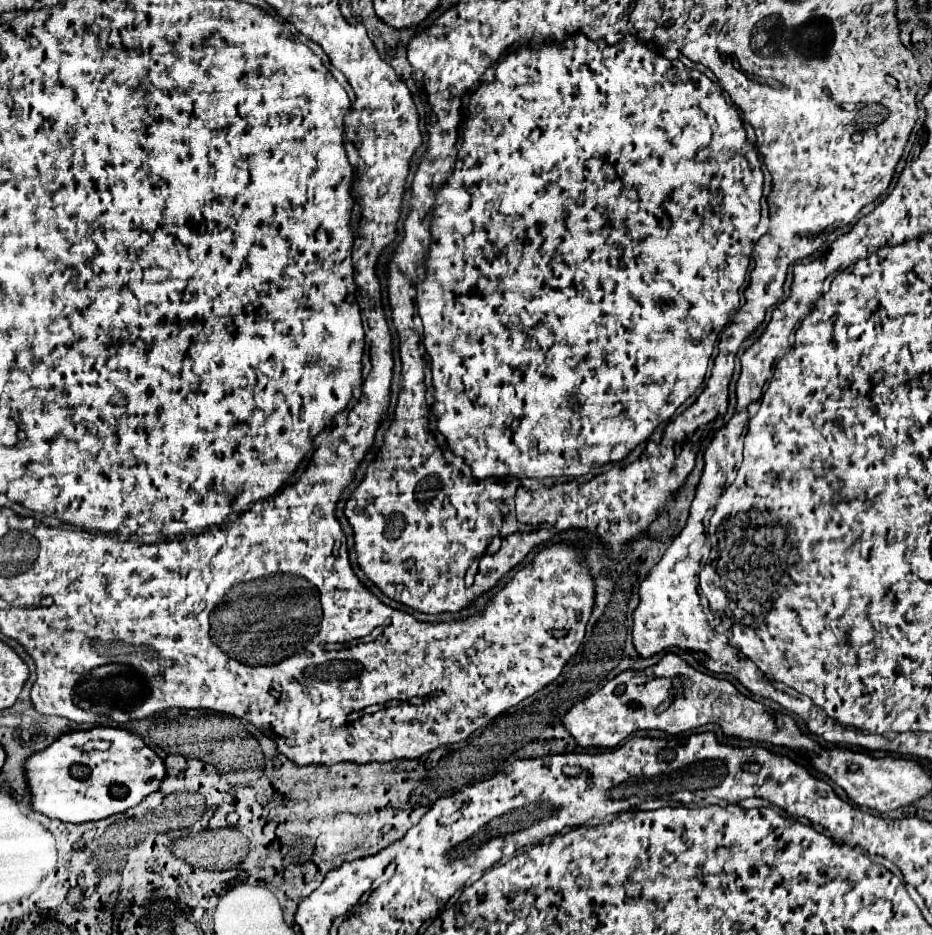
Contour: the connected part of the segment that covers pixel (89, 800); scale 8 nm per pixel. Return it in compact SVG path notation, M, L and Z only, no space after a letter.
M92 728L60 736L46 750L36 752L24 764L30 804L48 818L84 824L126 812L148 794L158 790L166 770L164 762L142 742L140 736L120 728Z

